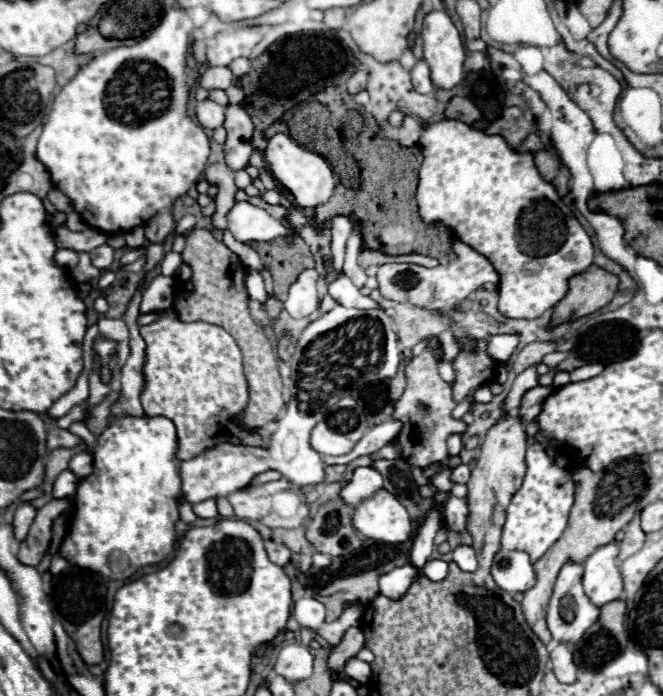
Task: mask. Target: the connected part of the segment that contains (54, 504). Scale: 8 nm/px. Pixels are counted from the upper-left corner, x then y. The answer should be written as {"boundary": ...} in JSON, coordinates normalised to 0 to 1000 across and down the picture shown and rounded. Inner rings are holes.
{"boundary":[[[78,716],[72,724],[66,724],[48,756],[45,756],[45,764],[42,764],[42,773],[30,782],[30,793],[27,793],[27,805],[39,813],[57,813],[60,805],[66,802],[69,790],[72,790],[72,779],[75,779],[75,756],[78,756],[78,747],[103,733],[109,727],[106,718],[100,716]]]}

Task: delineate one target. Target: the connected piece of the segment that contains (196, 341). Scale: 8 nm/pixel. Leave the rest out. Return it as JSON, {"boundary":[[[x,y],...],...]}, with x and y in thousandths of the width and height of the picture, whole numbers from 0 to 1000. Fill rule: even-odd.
{"boundary":[[[250,448],[241,460],[223,466],[223,468],[214,468],[211,471],[211,480],[220,491],[220,517],[217,517],[217,560],[214,560],[214,569],[211,569],[211,578],[214,578],[214,586],[217,586],[217,595],[232,601],[232,598],[247,598],[253,603],[262,606],[265,612],[265,624],[268,624],[268,647],[265,647],[265,658],[268,661],[287,661],[299,652],[305,652],[308,647],[332,638],[332,635],[347,635],[347,638],[368,638],[368,641],[401,641],[401,635],[395,632],[395,626],[383,618],[374,618],[365,603],[368,603],[368,589],[374,583],[374,546],[368,540],[368,529],[365,529],[365,511],[362,511],[362,500],[359,494],[353,491],[353,486],[332,468],[326,466],[314,466],[314,463],[275,463],[268,460],[268,454],[262,448]]]}

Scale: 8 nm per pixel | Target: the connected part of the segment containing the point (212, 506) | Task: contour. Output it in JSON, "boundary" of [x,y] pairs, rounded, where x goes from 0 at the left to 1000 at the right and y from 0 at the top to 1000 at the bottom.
{"boundary":[[[314,716],[314,718],[305,718],[293,727],[293,736],[299,744],[326,744],[329,741],[329,733],[326,733],[326,718],[323,716]]]}

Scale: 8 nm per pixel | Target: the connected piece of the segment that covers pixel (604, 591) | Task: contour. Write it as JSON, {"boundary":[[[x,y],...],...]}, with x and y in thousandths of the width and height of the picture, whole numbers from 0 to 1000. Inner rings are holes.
{"boundary":[[[926,779],[902,787],[881,807],[881,851],[896,871],[932,862],[938,853],[938,828],[932,819],[932,784]]]}

